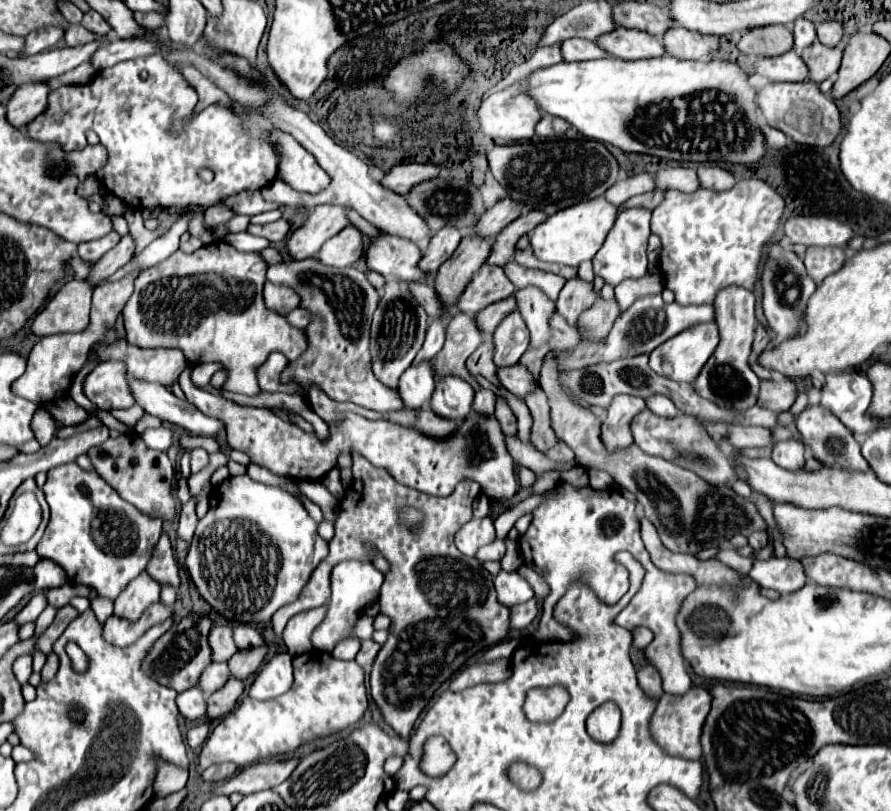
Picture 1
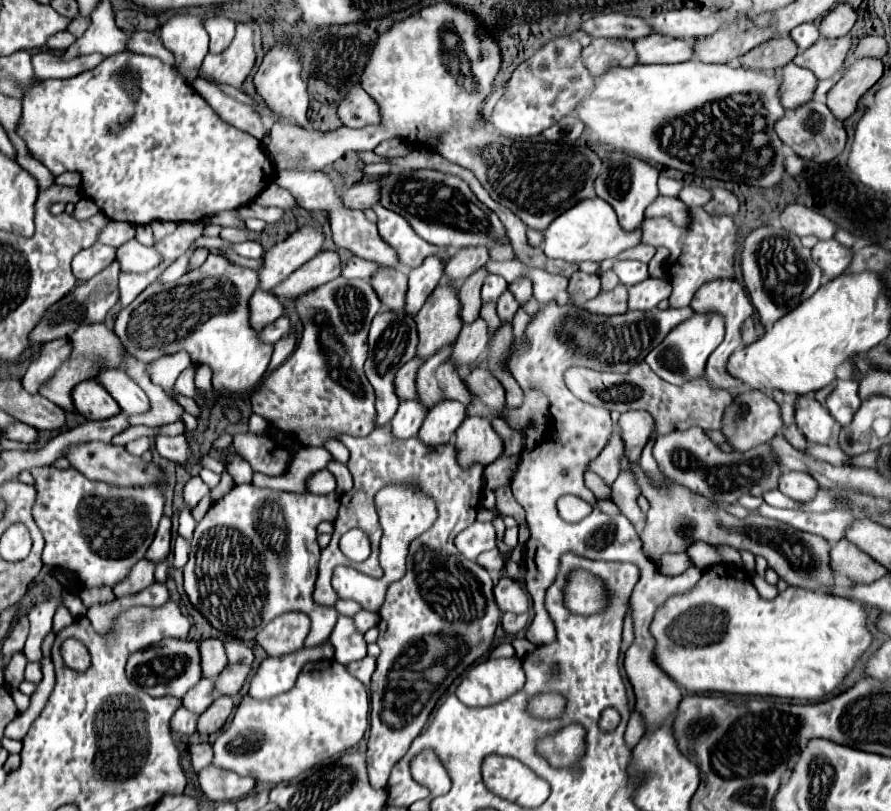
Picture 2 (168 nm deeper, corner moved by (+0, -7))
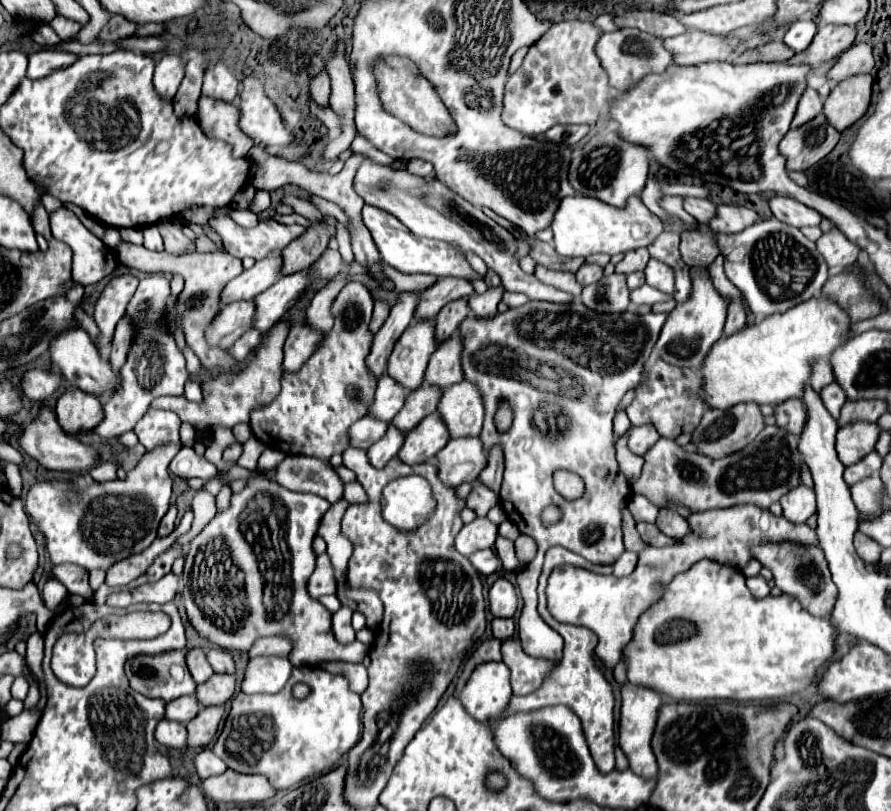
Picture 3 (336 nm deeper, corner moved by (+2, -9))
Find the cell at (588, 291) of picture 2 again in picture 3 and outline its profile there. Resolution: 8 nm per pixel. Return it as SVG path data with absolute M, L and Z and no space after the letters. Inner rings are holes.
M583 263L575 275L581 285L591 285L603 277L603 267L599 267L597 263Z

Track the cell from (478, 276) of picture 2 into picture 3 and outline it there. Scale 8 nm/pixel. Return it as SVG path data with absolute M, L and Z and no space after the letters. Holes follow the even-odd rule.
M457 299L457 301L451 301L449 305L445 305L441 309L441 313L437 313L435 317L435 325L437 325L437 343L449 339L455 331L457 331L457 325L469 315L469 307L467 307L467 301L465 299Z

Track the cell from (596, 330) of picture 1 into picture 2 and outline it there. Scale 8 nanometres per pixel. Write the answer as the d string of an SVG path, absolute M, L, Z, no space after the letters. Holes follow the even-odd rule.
M619 283L613 291L601 291L595 299L587 301L583 309L597 315L621 315L627 311L627 287Z

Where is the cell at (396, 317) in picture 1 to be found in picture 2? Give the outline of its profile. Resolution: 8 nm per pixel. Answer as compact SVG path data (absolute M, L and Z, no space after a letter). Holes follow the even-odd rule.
M387 309L375 315L369 331L369 355L365 361L365 375L377 395L377 427L387 425L397 411L399 397L395 395L393 379L397 369L417 355L417 345L419 345L419 335L417 335L415 319L411 315L403 311L387 311Z

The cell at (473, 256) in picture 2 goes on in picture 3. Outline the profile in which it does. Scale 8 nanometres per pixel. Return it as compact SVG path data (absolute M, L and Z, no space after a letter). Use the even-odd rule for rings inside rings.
M443 277L439 279L433 287L429 287L427 291L421 293L421 301L417 303L417 317L435 317L441 307L445 307L449 301L461 299L465 295L473 295L473 287L469 281L465 279L451 279L451 277Z

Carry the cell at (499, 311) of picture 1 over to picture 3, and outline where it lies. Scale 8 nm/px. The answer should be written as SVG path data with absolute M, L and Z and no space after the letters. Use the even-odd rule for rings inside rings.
M453 335L445 339L441 345L437 345L437 353L433 353L427 365L425 383L439 385L439 389L447 389L457 381L463 381L461 339L459 335Z

